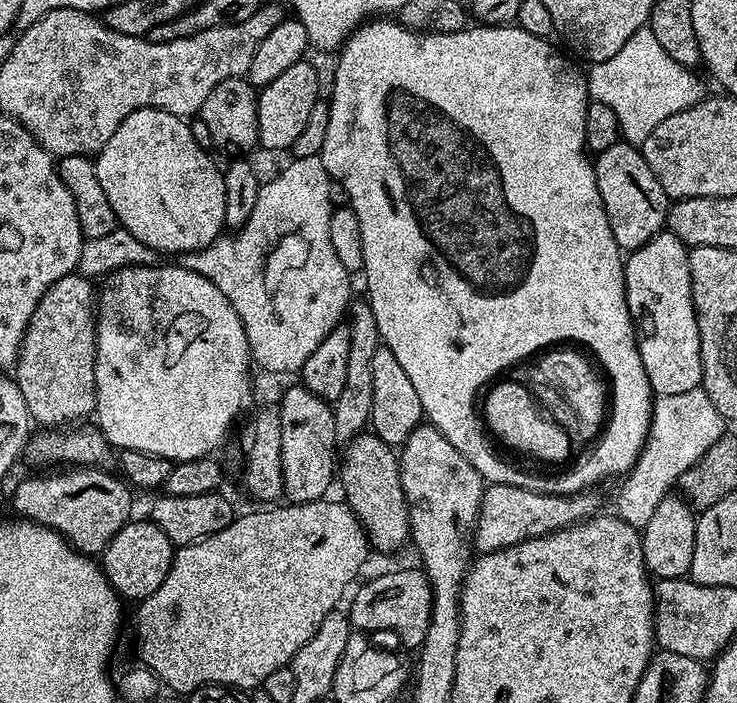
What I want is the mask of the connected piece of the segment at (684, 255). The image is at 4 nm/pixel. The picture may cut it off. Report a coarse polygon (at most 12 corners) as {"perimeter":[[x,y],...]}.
{"perimeter":[[686,245],[627,253],[626,302],[656,396],[704,378]]}

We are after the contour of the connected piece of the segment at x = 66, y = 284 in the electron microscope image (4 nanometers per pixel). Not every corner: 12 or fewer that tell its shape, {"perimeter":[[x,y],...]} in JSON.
{"perimeter":[[92,284],[38,302],[14,365],[48,430],[96,411]]}

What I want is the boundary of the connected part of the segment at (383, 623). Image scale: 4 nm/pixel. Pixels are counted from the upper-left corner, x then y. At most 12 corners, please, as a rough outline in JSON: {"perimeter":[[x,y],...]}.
{"perimeter":[[419,567],[388,572],[352,600],[364,634],[397,632],[419,649],[432,583]]}

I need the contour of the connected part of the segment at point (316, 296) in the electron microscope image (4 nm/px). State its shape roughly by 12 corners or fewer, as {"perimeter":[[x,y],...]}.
{"perimeter":[[292,158],[183,267],[234,306],[253,361],[296,374],[354,293],[329,177]]}

